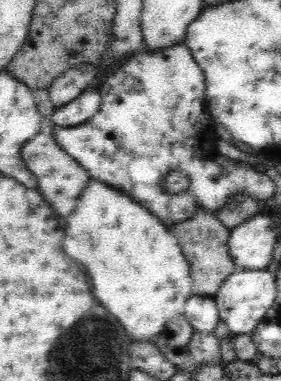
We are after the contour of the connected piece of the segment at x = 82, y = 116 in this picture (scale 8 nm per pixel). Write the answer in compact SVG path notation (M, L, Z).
M98 87L85 90L77 99L67 103L65 107L55 109L55 115L49 124L61 127L73 127L89 121L99 113L101 92Z

